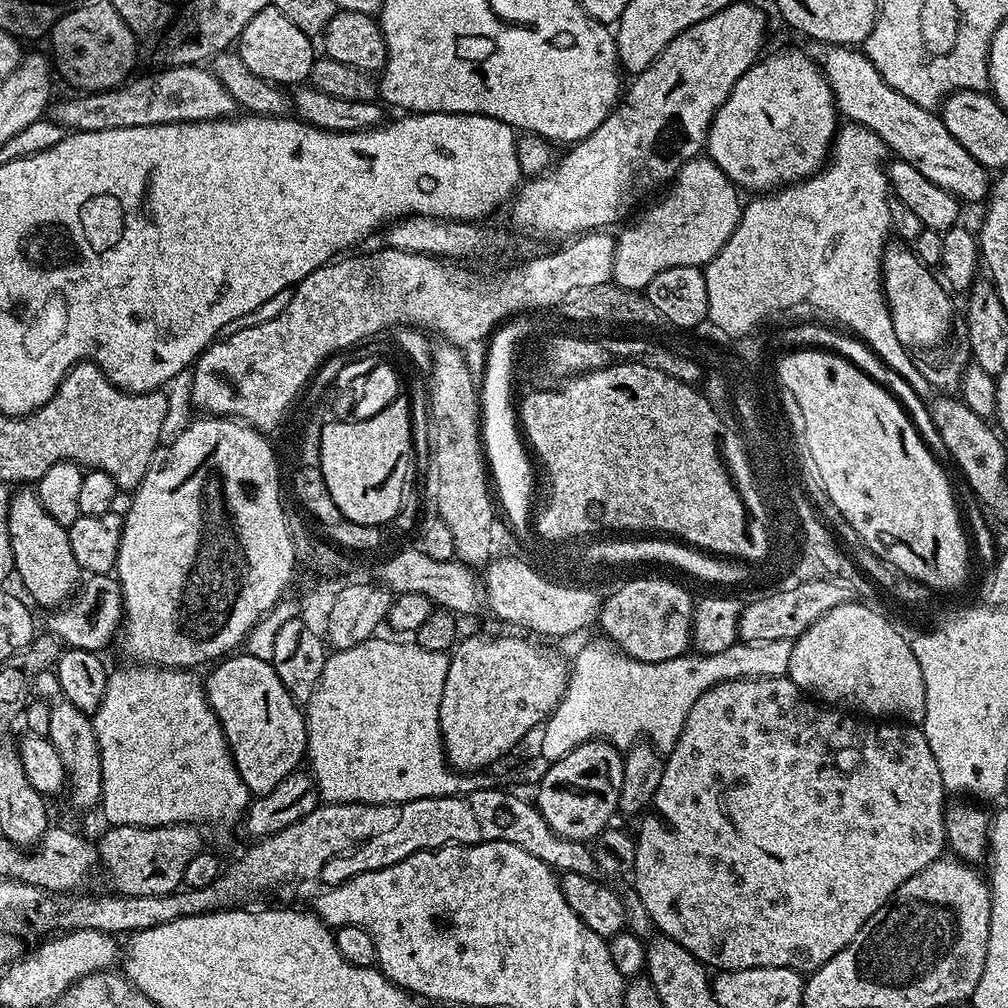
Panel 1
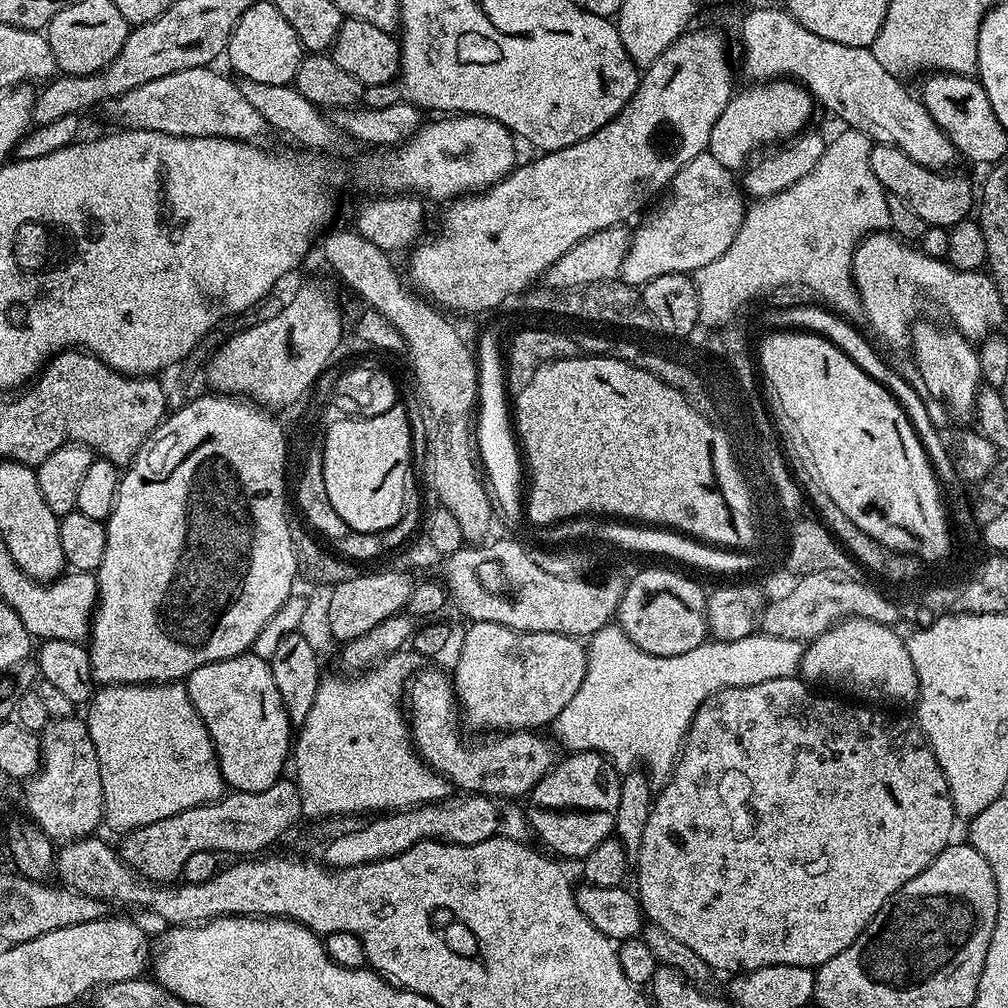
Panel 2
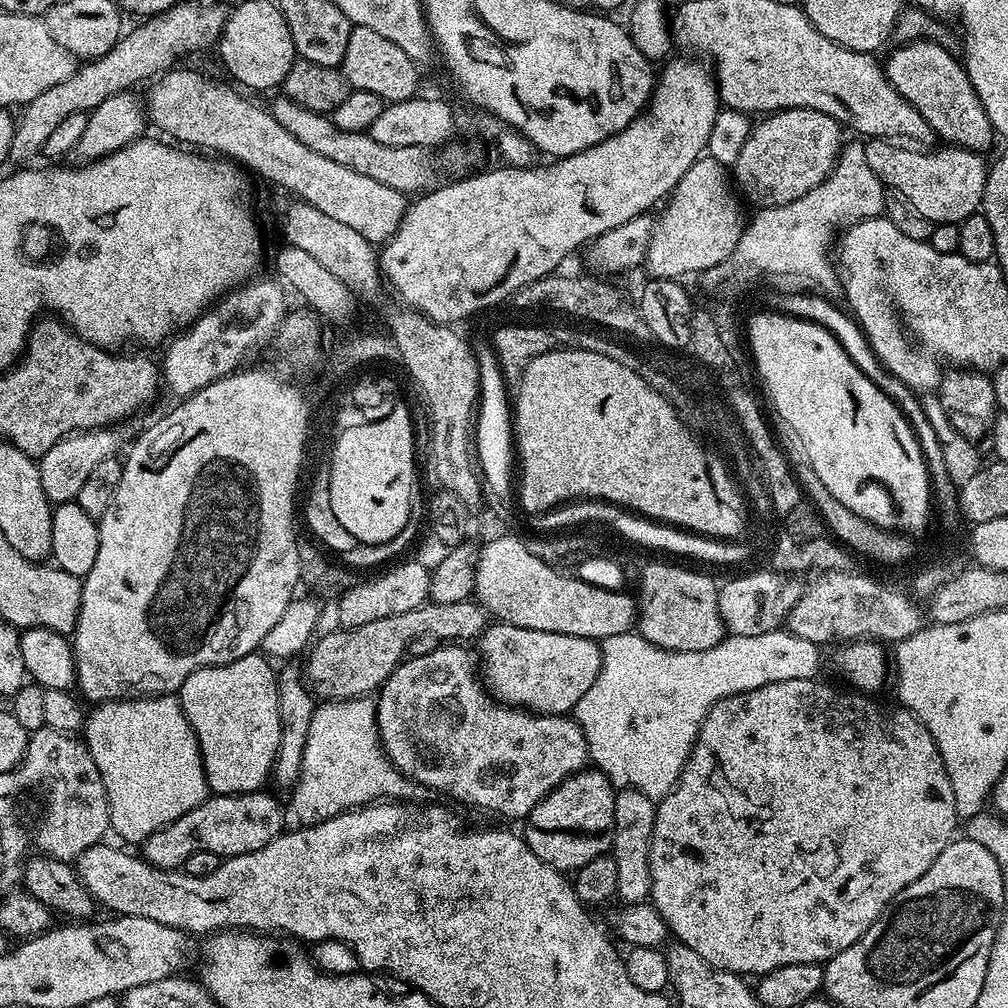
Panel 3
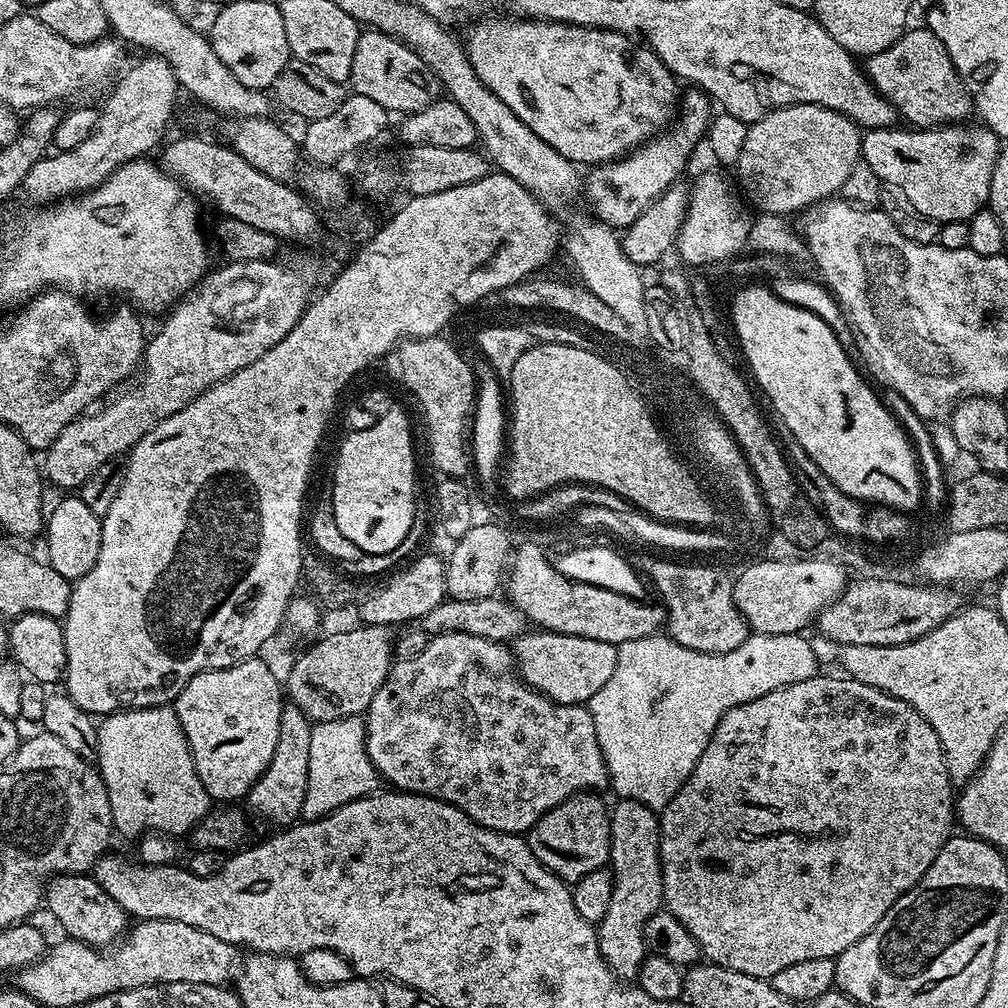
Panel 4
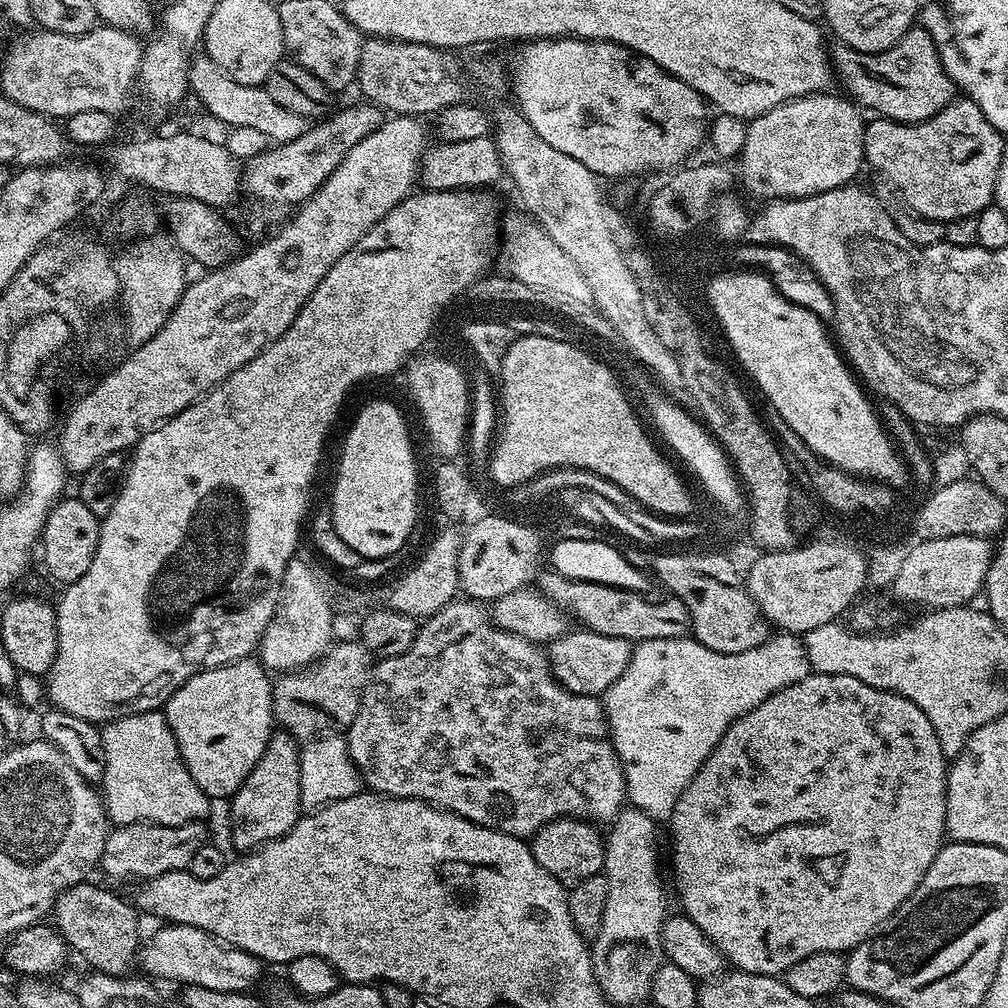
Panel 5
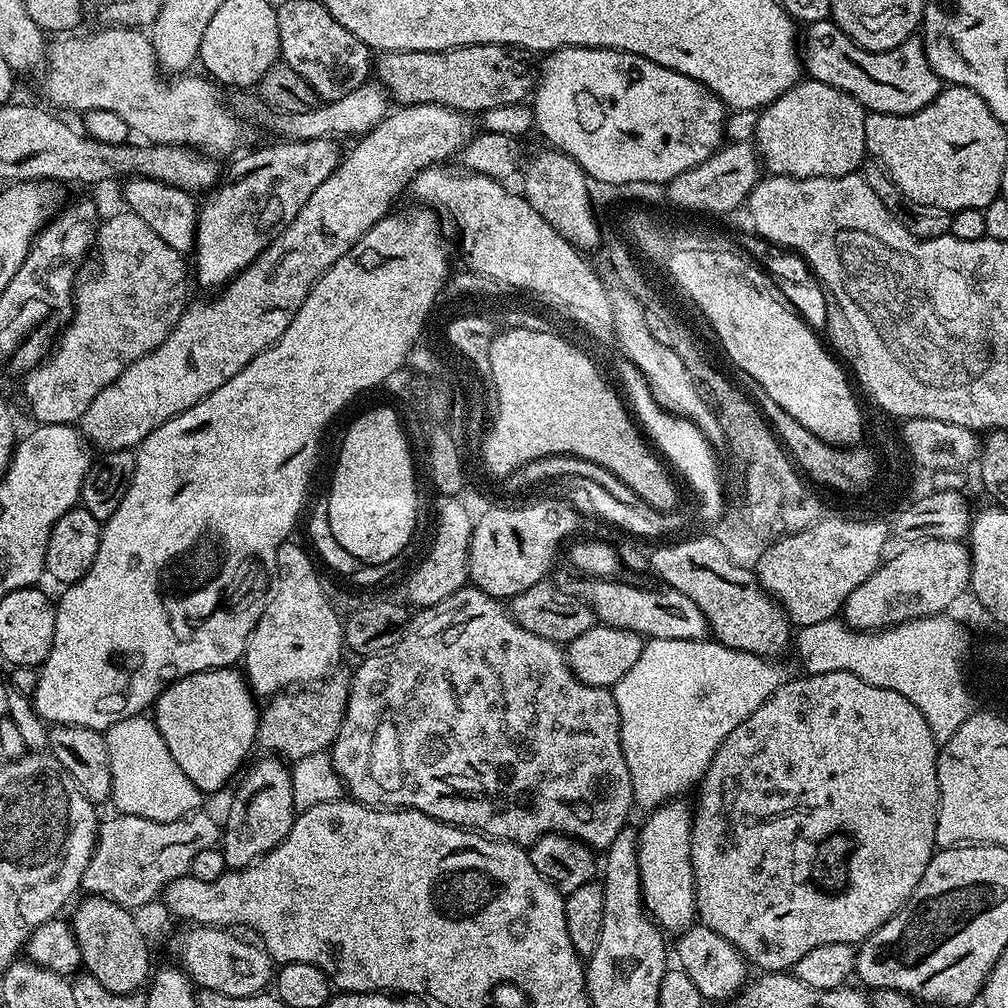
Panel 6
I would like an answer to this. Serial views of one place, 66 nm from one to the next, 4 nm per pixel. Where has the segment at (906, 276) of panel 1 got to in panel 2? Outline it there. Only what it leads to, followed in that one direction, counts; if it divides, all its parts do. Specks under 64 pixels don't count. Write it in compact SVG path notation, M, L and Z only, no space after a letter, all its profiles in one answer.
M913 323L910 349L914 366L926 381L926 390L931 399L945 404L956 416L971 417L976 411L976 395L982 383L978 354L973 341L955 330L939 328L936 324Z

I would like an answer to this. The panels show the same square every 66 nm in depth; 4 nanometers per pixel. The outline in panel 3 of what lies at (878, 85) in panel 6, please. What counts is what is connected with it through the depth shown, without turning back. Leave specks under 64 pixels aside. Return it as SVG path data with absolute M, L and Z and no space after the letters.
M929 38L909 40L901 43L883 61L884 73L888 81L926 118L933 133L941 136L941 141L958 148L968 148L972 152L987 153L994 133L990 118L986 118L986 110L970 82L968 72L959 59L956 60L940 44Z

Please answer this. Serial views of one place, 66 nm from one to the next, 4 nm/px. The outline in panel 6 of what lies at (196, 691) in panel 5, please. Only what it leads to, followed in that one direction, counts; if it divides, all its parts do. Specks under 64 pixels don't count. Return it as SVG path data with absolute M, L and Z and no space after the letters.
M232 666L192 672L189 676L173 680L161 691L154 705L156 725L166 742L166 750L170 750L170 755L174 757L174 762L178 762L182 774L186 774L186 778L190 778L190 782L194 782L200 792L211 794L226 787L228 783L231 785L232 775L245 767L244 759L251 754L252 744L254 748L257 743L256 731L260 729L261 709L258 704L256 708L256 703L257 699L248 687L247 679Z

